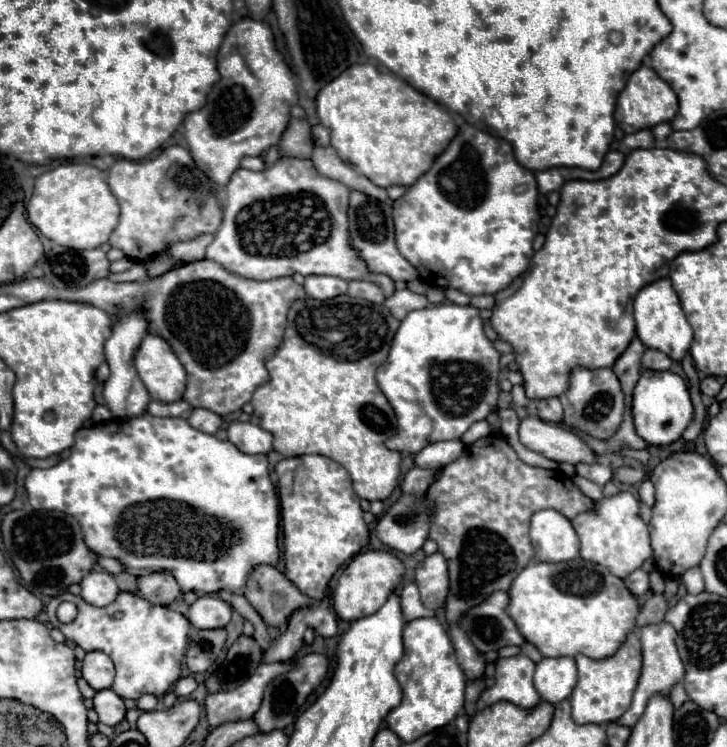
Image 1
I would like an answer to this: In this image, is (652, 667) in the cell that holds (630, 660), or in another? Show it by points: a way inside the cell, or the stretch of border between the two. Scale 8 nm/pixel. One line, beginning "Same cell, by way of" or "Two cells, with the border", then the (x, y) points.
Two cells, with the border (613, 723), (615, 720), (618, 720), (631, 707), (632, 697), (635, 688), (638, 684), (638, 677), (641, 675), (642, 644), (636, 629)

